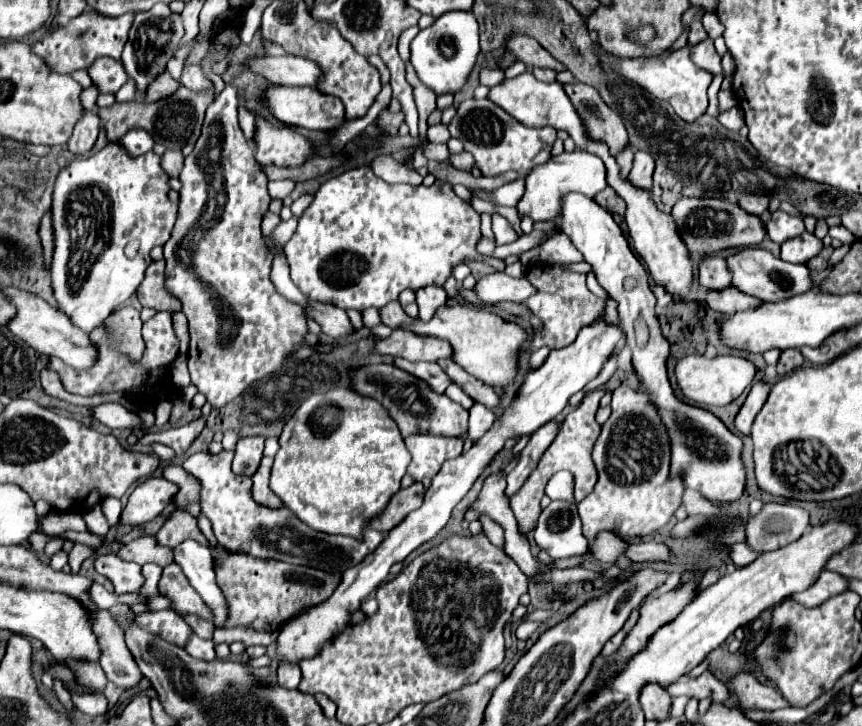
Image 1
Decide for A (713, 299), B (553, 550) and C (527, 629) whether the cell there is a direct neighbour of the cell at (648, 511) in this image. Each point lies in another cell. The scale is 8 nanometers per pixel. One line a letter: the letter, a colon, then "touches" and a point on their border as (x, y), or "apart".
A: apart
B: touches (581, 523)
C: apart

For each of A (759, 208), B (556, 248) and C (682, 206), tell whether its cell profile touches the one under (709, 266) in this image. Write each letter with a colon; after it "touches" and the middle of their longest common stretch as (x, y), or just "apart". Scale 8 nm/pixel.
A: apart
B: apart
C: touches (709, 254)

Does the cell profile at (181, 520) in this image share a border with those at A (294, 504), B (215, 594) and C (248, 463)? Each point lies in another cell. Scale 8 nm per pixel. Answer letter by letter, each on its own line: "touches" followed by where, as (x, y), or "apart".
A: apart
B: touches (192, 539)
C: apart

